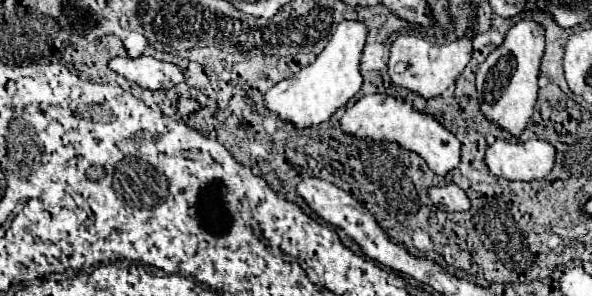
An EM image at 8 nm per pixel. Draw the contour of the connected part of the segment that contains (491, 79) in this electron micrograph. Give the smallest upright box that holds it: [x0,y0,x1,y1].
[477,20,545,138]

